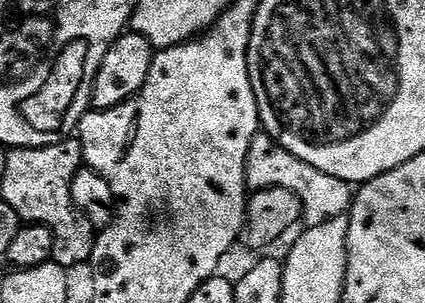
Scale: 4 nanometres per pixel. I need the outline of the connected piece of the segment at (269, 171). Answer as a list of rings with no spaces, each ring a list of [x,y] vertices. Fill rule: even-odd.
[[[264,133],[258,134],[256,140],[249,146],[245,162],[245,185],[253,191],[262,191],[278,187],[291,189],[301,202],[301,218],[305,227],[323,225],[323,221],[331,221],[331,217],[348,215],[353,205],[354,188],[339,177],[331,177],[315,165],[307,165],[307,161],[299,161],[287,149],[283,149],[274,139]]]

